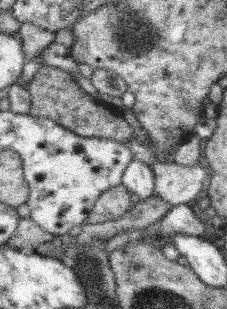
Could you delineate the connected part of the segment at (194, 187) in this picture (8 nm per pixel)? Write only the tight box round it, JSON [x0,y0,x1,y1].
[127,138,209,207]

